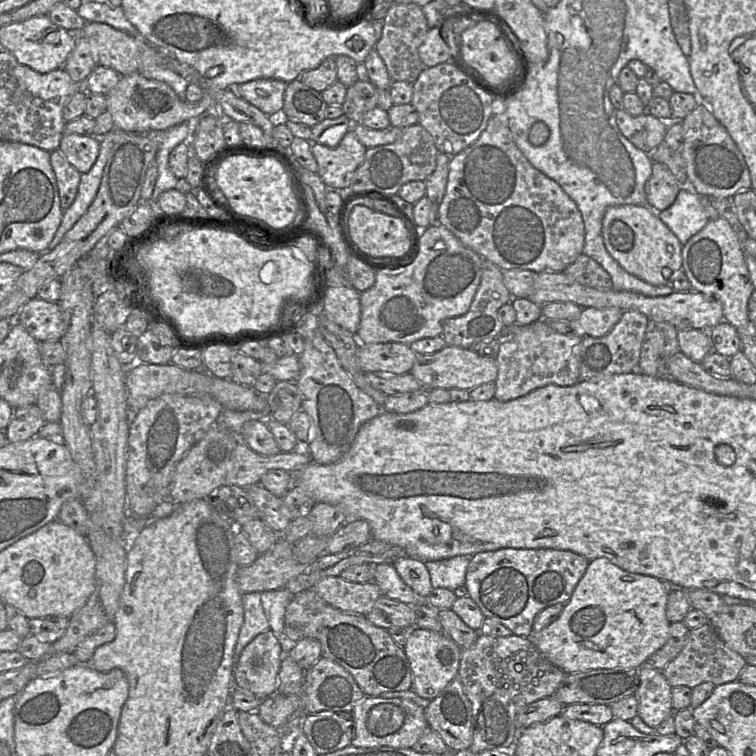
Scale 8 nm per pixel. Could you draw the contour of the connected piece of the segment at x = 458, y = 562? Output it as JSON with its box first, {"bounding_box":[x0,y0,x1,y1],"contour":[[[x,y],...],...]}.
{"bounding_box":[425,555,471,590],"contour":[[[459,555],[452,558],[425,562],[433,588],[456,590],[465,585],[471,556]]]}

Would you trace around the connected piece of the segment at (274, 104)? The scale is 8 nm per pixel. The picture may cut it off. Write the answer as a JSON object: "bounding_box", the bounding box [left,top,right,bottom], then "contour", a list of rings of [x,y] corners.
{"bounding_box":[234,78,287,118],"contour":[[[261,78],[234,87],[236,93],[271,118],[279,118],[284,105],[287,82]]]}

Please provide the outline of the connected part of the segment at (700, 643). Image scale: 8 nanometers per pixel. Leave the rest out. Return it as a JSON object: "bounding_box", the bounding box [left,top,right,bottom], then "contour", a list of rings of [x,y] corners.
{"bounding_box":[663,621,746,689],"contour":[[[709,621],[690,629],[685,646],[663,669],[663,674],[672,687],[685,685],[693,689],[703,682],[712,682],[718,686],[736,681],[746,665],[746,658],[731,649]]]}

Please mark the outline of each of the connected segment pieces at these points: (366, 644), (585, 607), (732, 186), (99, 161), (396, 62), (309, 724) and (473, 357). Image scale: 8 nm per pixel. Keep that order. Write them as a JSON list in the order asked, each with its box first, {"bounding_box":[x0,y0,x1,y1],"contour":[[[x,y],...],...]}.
[{"bounding_box":[284,589,413,697],"contour":[[[314,589],[292,596],[285,613],[284,636],[289,643],[303,638],[318,640],[322,648],[321,657],[346,669],[365,696],[378,697],[385,692],[412,688],[413,673],[408,657],[387,629],[372,624],[365,615],[347,613],[329,605]]]},{"bounding_box":[531,558,671,674],"contour":[[[608,558],[593,559],[560,616],[539,633],[532,632],[531,640],[543,656],[567,674],[599,668],[639,669],[669,639],[671,622],[667,618],[667,604],[670,587],[654,576],[628,572]]]},{"bounding_box":[680,102,751,198],"contour":[[[699,102],[681,124],[683,145],[680,153],[686,165],[687,179],[698,195],[732,198],[738,191],[751,189],[750,171],[743,154],[707,104]]]},{"bounding_box":[48,133,114,250],"contour":[[[109,133],[99,138],[99,154],[89,172],[80,176],[78,191],[73,203],[63,212],[60,226],[58,227],[48,250],[54,249],[62,240],[67,231],[87,211],[98,192],[104,167],[113,147],[114,133]]]},{"bounding_box":[375,3,429,84],"contour":[[[393,3],[383,20],[382,36],[375,50],[382,58],[393,81],[406,81],[413,84],[420,73],[427,68],[419,57],[419,47],[426,38],[429,26],[422,7],[416,4]]]},{"bounding_box":[302,711,353,755],"contour":[[[322,711],[305,716],[302,733],[318,755],[343,749],[351,744],[353,719],[351,713]]]},{"bounding_box":[410,345,498,391],"contour":[[[446,345],[433,354],[418,355],[410,373],[422,383],[425,390],[456,388],[470,391],[482,384],[495,382],[498,366],[495,357],[482,356],[471,349]]]}]

